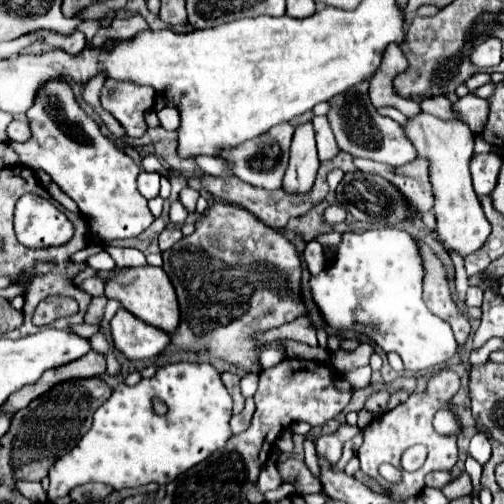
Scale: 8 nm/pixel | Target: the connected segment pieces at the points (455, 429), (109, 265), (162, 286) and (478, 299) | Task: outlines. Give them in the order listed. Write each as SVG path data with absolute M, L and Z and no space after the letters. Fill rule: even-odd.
M442 408L442 410L438 410L436 416L434 416L434 430L436 430L438 434L452 434L452 436L456 434L456 436L460 436L462 424L460 424L458 416L456 416L452 410Z
M100 252L100 254L94 254L94 256L90 256L88 260L86 260L86 264L90 266L90 268L94 268L94 270L112 270L116 264L114 264L114 260L112 260L112 256L108 254L108 252Z
M142 266L142 268L114 268L114 272L98 272L98 278L106 284L106 298L118 300L128 312L140 320L158 326L160 330L172 334L180 322L180 310L174 286L162 268Z
M470 284L468 292L466 292L466 304L468 306L480 306L482 304L482 294L484 294L484 290L480 286Z

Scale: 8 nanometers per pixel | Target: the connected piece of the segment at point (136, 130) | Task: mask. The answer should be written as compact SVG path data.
M106 80L102 88L102 106L122 124L126 136L140 138L146 134L148 124L144 120L146 112L152 110L156 91L148 86L134 86L128 82Z

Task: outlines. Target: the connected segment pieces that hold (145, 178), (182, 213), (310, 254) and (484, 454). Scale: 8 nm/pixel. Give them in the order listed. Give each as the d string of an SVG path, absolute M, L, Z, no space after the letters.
M140 172L138 190L146 200L156 198L160 192L160 176L156 172Z
M174 202L174 204L170 206L170 224L172 224L172 226L180 226L180 224L184 224L186 216L188 216L188 212L182 208L180 202Z
M316 240L308 242L308 244L306 244L306 250L304 250L304 254L302 254L302 260L304 260L306 268L310 270L310 274L318 274L318 272L324 268L324 264L326 264L322 246L320 246Z
M476 432L470 440L470 448L468 452L480 462L480 464L486 464L488 458L490 458L490 452L492 452L492 446L490 446L490 440L484 432Z

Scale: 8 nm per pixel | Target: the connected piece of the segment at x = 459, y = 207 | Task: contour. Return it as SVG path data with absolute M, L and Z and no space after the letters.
M420 112L410 118L404 126L406 136L418 150L418 158L428 160L430 184L434 192L434 214L436 214L436 230L446 248L454 248L460 256L468 256L482 248L490 234L490 222L486 220L480 200L474 194L472 178L470 178L470 156L474 154L474 132L468 124L460 120L440 120L436 116Z

